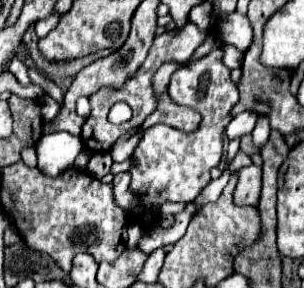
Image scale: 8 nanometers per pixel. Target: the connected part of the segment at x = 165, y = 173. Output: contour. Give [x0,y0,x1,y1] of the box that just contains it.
[130,49,238,231]

